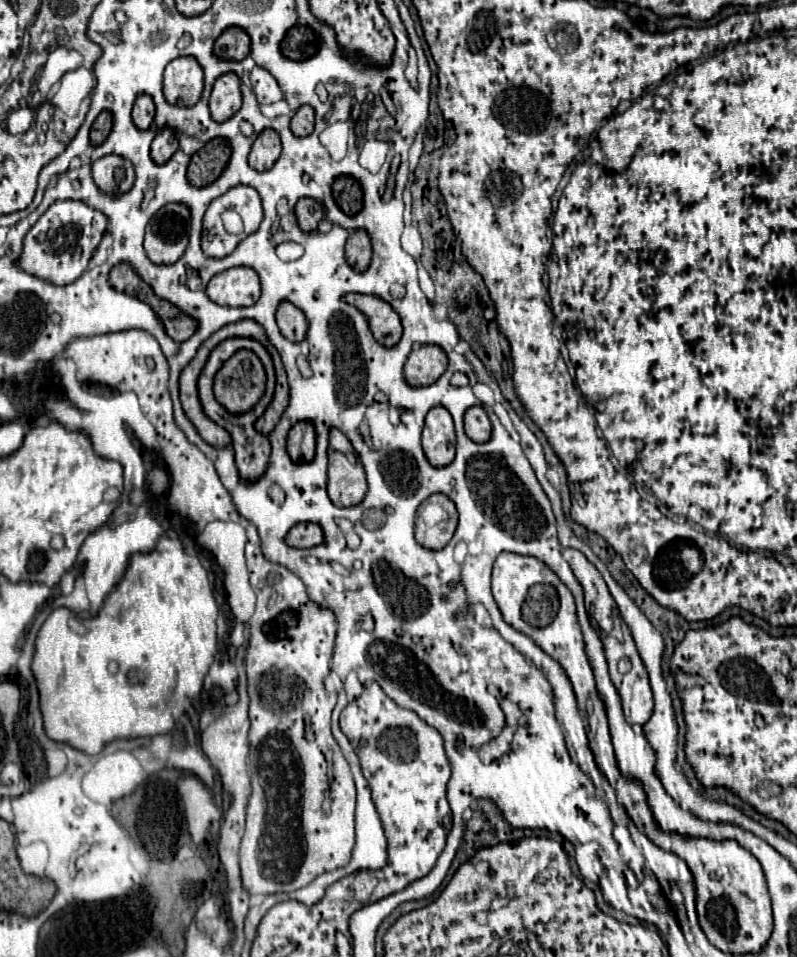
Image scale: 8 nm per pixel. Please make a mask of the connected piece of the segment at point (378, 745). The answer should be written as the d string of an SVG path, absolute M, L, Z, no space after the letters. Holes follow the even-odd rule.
M376 682L368 684L362 696L342 710L340 728L360 758L362 774L370 784L372 802L388 838L388 864L374 872L378 886L374 888L370 902L376 902L404 890L414 880L424 878L444 850L448 836L444 818L452 816L446 800L450 764L444 754L442 736L426 726L416 712L400 708ZM396 726L398 750L394 746Z

